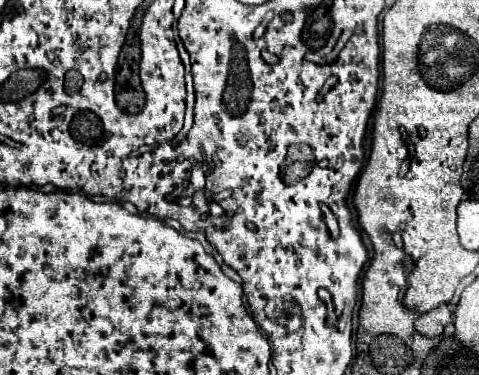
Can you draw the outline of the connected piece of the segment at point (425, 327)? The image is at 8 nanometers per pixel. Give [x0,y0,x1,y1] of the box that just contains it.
[414,304,452,338]

